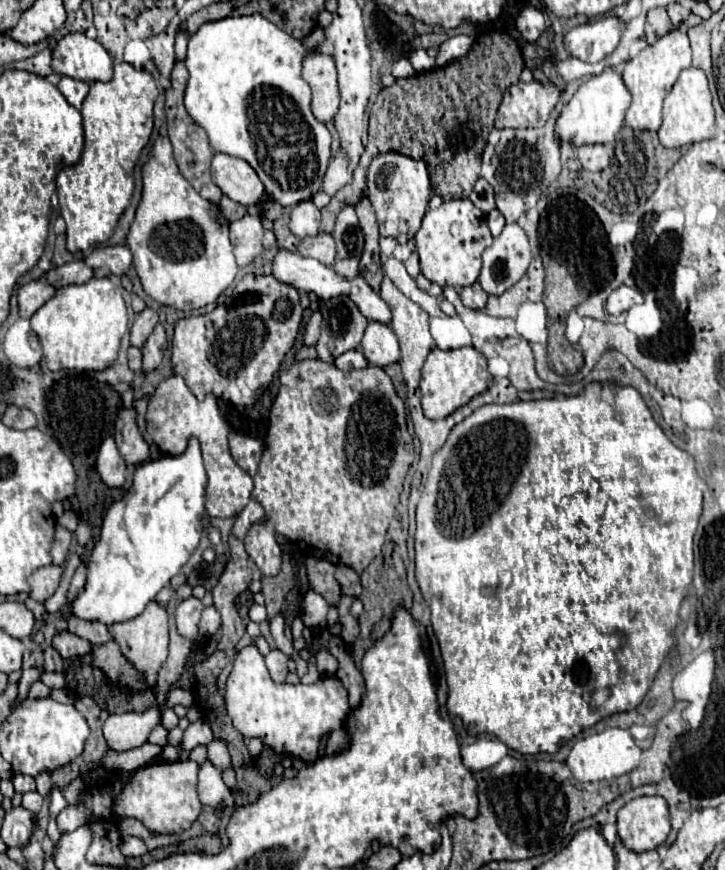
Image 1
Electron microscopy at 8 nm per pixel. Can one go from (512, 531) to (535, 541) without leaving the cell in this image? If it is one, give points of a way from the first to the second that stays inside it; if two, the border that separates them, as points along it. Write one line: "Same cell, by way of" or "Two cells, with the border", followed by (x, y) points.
Same cell, by way of (519, 537)

